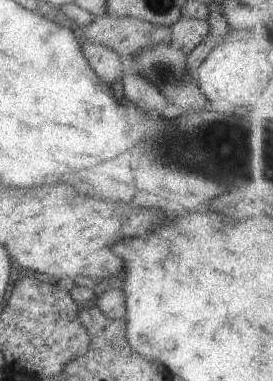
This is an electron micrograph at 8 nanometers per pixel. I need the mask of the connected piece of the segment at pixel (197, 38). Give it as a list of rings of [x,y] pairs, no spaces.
[[[180,17],[172,26],[173,46],[185,53],[194,50],[211,32],[209,22],[191,17]]]

